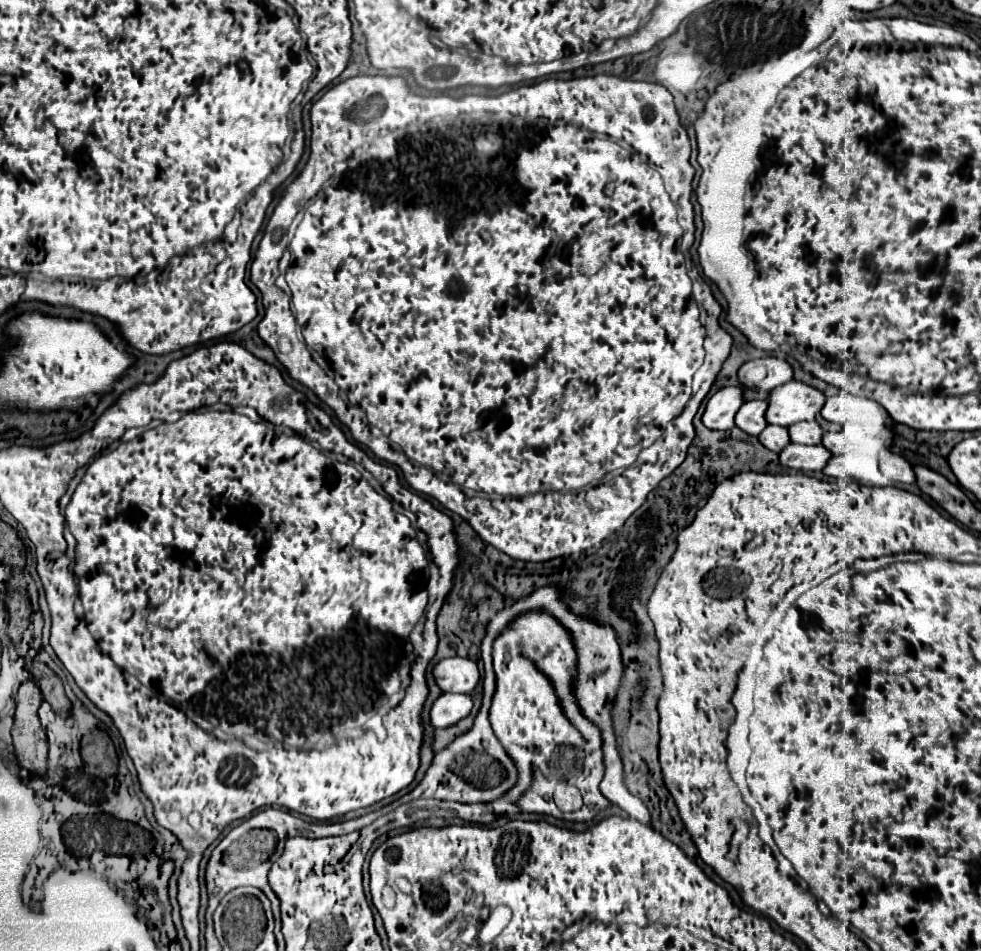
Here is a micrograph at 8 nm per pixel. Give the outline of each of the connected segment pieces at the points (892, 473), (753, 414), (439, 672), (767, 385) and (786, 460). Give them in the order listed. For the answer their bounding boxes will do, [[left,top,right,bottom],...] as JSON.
[[880,453,916,483],[736,401,768,435],[434,657,480,693],[738,357,794,391],[780,443,832,471]]

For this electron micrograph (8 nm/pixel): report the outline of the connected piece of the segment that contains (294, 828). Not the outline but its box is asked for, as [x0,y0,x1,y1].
[252,807,308,847]

